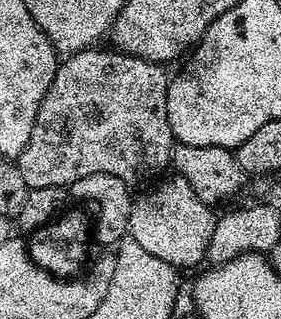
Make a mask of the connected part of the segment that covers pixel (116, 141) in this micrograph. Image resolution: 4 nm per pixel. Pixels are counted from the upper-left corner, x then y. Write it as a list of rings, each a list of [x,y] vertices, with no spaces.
[[[88,49],[78,51],[76,55],[66,56],[60,62],[57,73],[53,77],[45,97],[40,101],[35,124],[33,125],[33,133],[29,137],[29,145],[25,145],[25,149],[17,157],[19,172],[21,177],[25,177],[25,185],[28,189],[32,187],[70,188],[72,183],[81,181],[81,177],[89,177],[89,173],[109,173],[113,177],[121,177],[121,181],[125,181],[129,185],[136,185],[135,183],[141,182],[142,179],[152,178],[151,180],[154,180],[168,170],[171,162],[171,148],[177,142],[175,136],[171,133],[169,113],[167,112],[168,72],[163,72],[166,70],[160,64],[150,63],[147,59],[142,59],[136,55],[125,55],[123,52],[114,49],[108,49],[108,51],[99,50]]]

